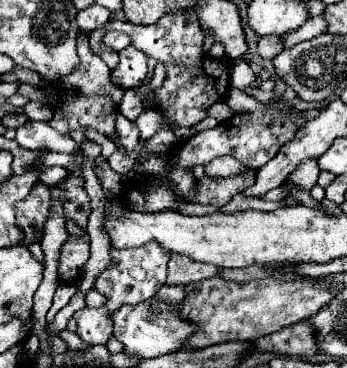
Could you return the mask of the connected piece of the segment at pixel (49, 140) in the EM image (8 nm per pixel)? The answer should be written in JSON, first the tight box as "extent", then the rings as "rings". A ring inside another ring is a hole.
{"extent":[17,120,79,154],"rings":[[[35,120],[17,128],[17,142],[29,150],[37,150],[37,148],[45,146],[51,152],[65,152],[65,154],[79,152],[79,146],[75,144],[73,138],[61,136],[61,132],[53,132],[53,128],[49,128],[49,124],[35,122]]]}

